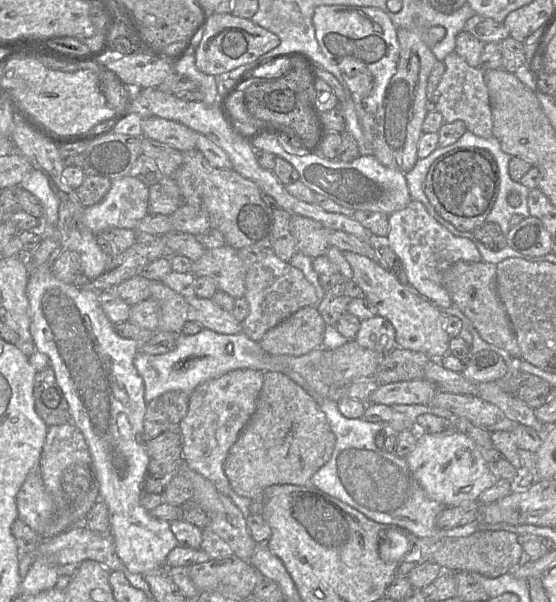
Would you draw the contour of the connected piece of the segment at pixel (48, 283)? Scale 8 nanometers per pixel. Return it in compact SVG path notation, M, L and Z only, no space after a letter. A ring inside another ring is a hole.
M29 267L26 292L31 317L30 332L36 351L49 357L50 367L68 403L71 422L81 431L88 445L99 484L100 500L107 505L111 534L123 567L131 573L142 575L166 567L167 556L178 546L178 541L170 529L169 521L152 517L140 504L150 462L148 440L144 434L147 408L144 383L133 362L141 344L117 334L114 324L102 309L100 293L58 280L51 267Z

